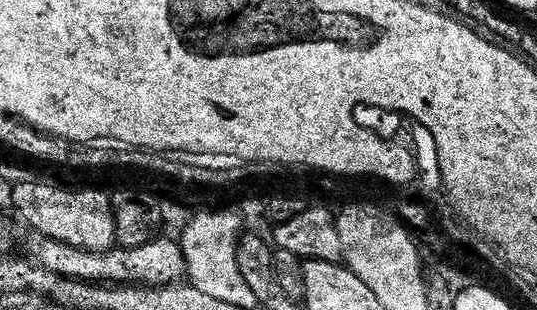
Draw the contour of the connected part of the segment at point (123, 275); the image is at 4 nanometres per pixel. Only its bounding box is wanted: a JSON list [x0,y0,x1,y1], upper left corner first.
[25,231,186,286]

